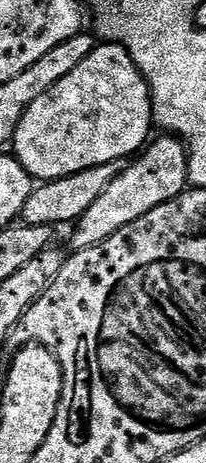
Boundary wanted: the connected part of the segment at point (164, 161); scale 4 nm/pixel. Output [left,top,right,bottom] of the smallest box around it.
[71,134,188,249]

